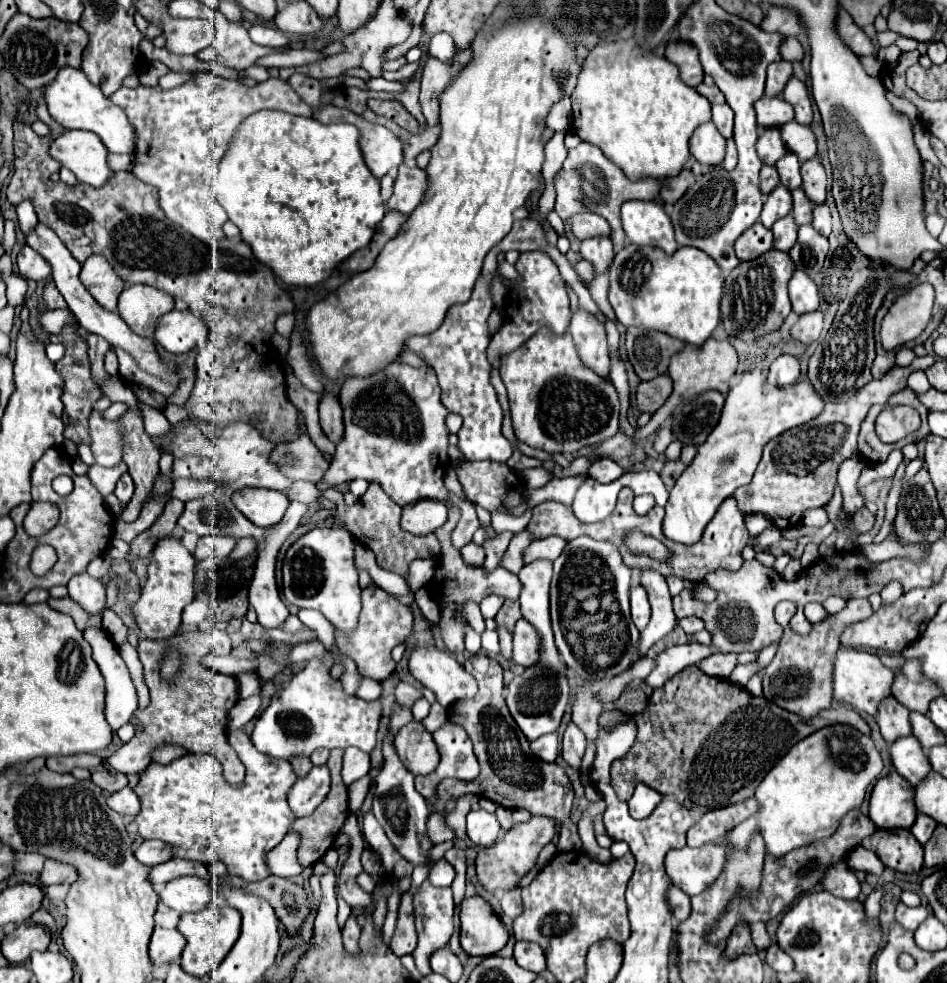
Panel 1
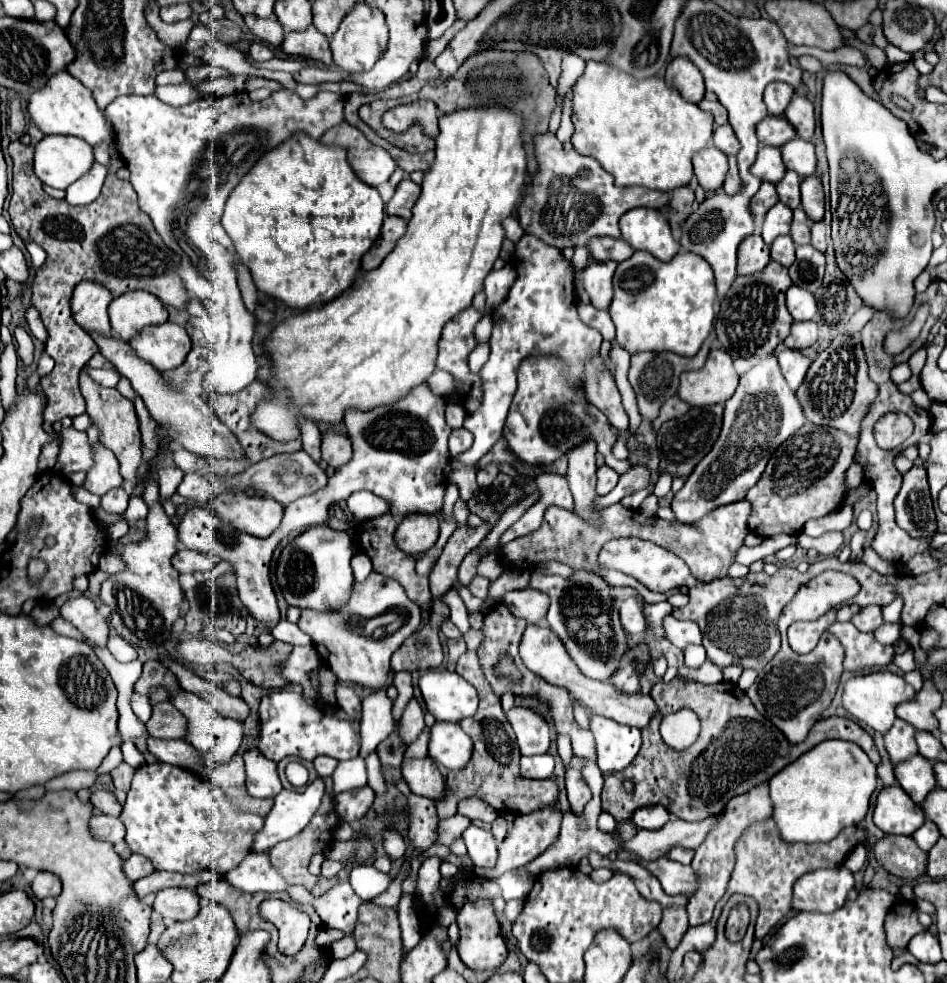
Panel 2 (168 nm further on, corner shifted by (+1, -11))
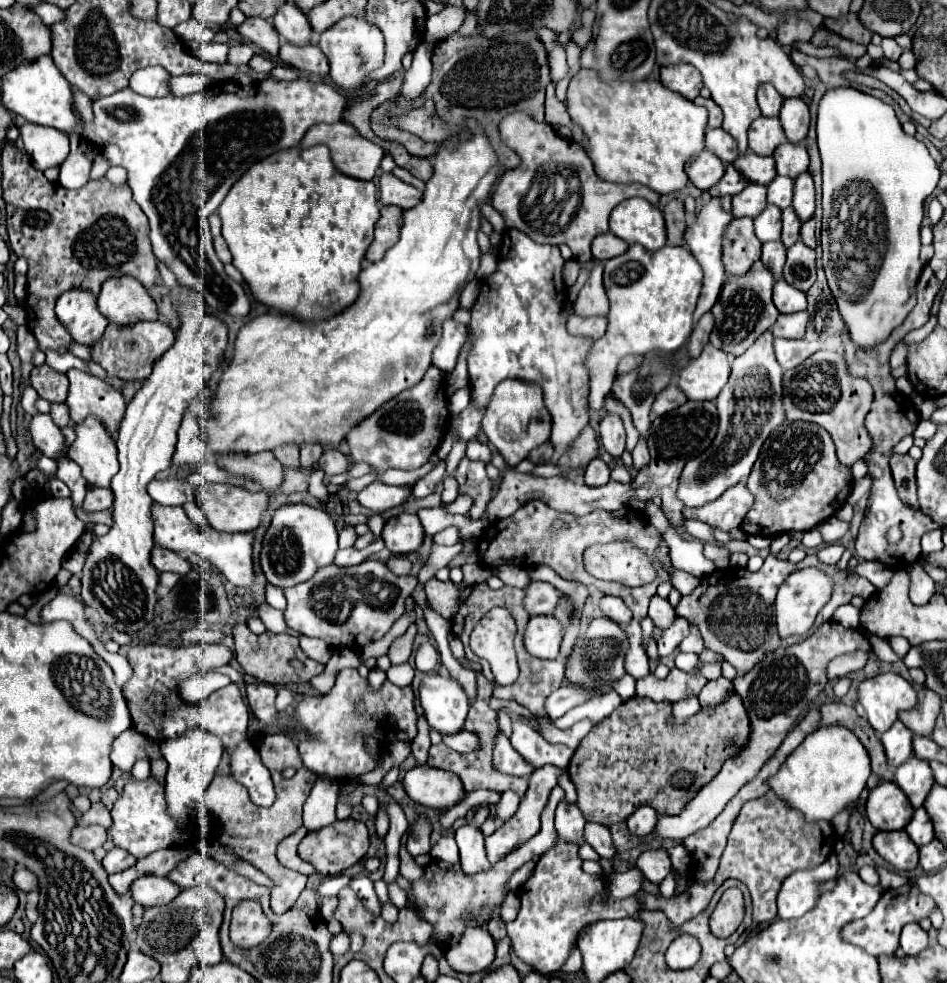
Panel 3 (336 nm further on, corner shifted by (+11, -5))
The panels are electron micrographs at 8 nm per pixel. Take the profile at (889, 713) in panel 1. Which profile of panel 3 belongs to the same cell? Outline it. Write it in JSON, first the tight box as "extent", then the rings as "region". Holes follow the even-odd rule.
{"extent":[879,722,913,770],"region":[[[895,722],[885,734],[879,736],[883,746],[885,746],[885,754],[889,760],[889,766],[895,770],[897,766],[905,764],[911,754],[913,754],[913,734],[909,732],[909,728],[903,722]]]}

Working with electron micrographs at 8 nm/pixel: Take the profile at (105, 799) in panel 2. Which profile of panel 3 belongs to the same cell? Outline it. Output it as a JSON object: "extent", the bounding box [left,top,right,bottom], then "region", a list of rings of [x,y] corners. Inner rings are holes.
{"extent":[77,802,113,830],"region":[[[95,802],[95,804],[91,806],[91,810],[85,812],[85,814],[81,816],[81,820],[77,822],[77,826],[93,826],[93,824],[103,826],[103,828],[107,828],[107,830],[113,826],[111,814],[109,814],[109,810],[103,806],[103,802]]]}

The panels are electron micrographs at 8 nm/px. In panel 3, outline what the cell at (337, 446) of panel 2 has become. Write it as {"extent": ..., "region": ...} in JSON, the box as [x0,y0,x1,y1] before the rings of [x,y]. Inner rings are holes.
{"extent":[319,450,349,476],"region":[[[325,450],[321,460],[319,460],[319,468],[327,476],[335,476],[335,474],[347,472],[349,470],[349,462],[347,462],[347,458],[339,450]]]}

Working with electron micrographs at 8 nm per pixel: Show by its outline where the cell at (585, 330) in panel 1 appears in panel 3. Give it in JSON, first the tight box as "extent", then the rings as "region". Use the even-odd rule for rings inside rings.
{"extent":[599,414,625,458],"region":[[[607,414],[601,420],[599,434],[601,434],[601,444],[605,446],[605,450],[613,458],[619,458],[623,454],[623,450],[625,450],[625,428],[623,428],[623,422],[619,418],[615,418],[613,414]]]}

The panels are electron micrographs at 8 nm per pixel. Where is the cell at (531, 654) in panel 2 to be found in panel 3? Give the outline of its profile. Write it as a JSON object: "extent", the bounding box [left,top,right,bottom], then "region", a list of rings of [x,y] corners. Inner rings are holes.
{"extent":[525,614,563,658],"region":[[[551,614],[531,616],[525,630],[525,648],[537,658],[557,658],[563,638],[561,622]]]}

